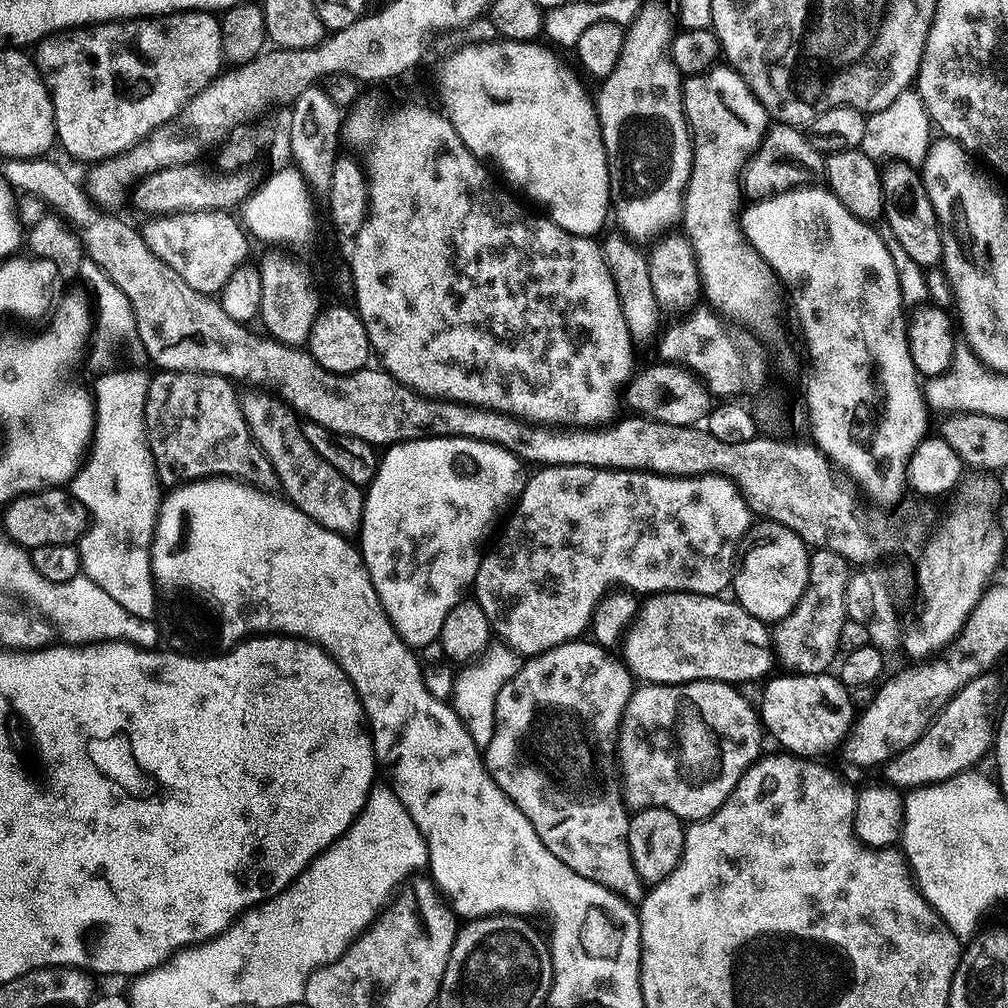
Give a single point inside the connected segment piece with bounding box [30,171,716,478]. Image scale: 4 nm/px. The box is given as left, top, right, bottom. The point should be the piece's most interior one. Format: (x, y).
(181, 329)

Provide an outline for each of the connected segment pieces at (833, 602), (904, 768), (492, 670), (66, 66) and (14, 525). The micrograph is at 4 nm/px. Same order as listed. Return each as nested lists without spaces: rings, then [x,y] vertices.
[[[816,550],[808,558],[808,588],[802,594],[798,606],[774,628],[774,652],[785,664],[785,669],[796,674],[814,676],[829,671],[832,659],[840,652],[840,631],[846,615],[844,596],[850,590],[848,584],[849,561],[838,553]]]
[[[987,672],[972,679],[944,704],[934,719],[925,725],[914,743],[905,747],[886,762],[884,779],[891,787],[901,790],[924,787],[944,781],[956,773],[973,769],[994,744],[990,731],[992,710],[1000,694],[1000,680],[994,672]]]
[[[496,642],[487,649],[486,654],[456,672],[450,703],[452,709],[456,711],[458,719],[463,722],[465,730],[470,734],[470,738],[481,750],[487,748],[490,738],[494,738],[498,694],[502,690],[502,686],[506,686],[506,682],[510,682],[510,678],[514,678],[514,674],[518,674],[521,663],[521,657],[507,644]]]
[[[189,10],[163,16],[113,20],[111,22],[57,30],[35,45],[34,59],[36,69],[39,70],[41,78],[44,79],[44,85],[48,87],[49,92],[52,94],[52,109],[56,119],[56,139],[59,147],[64,147],[76,160],[99,162],[113,159],[113,157],[119,156],[120,153],[135,149],[154,129],[168,123],[169,120],[173,120],[188,105],[190,98],[194,98],[211,80],[215,80],[220,75],[224,51],[222,50],[219,19],[208,10]]]
[[[48,486],[43,490],[21,494],[3,511],[3,531],[25,550],[38,546],[76,544],[90,523],[88,511],[82,506],[82,502],[78,502],[71,491],[60,486]]]

